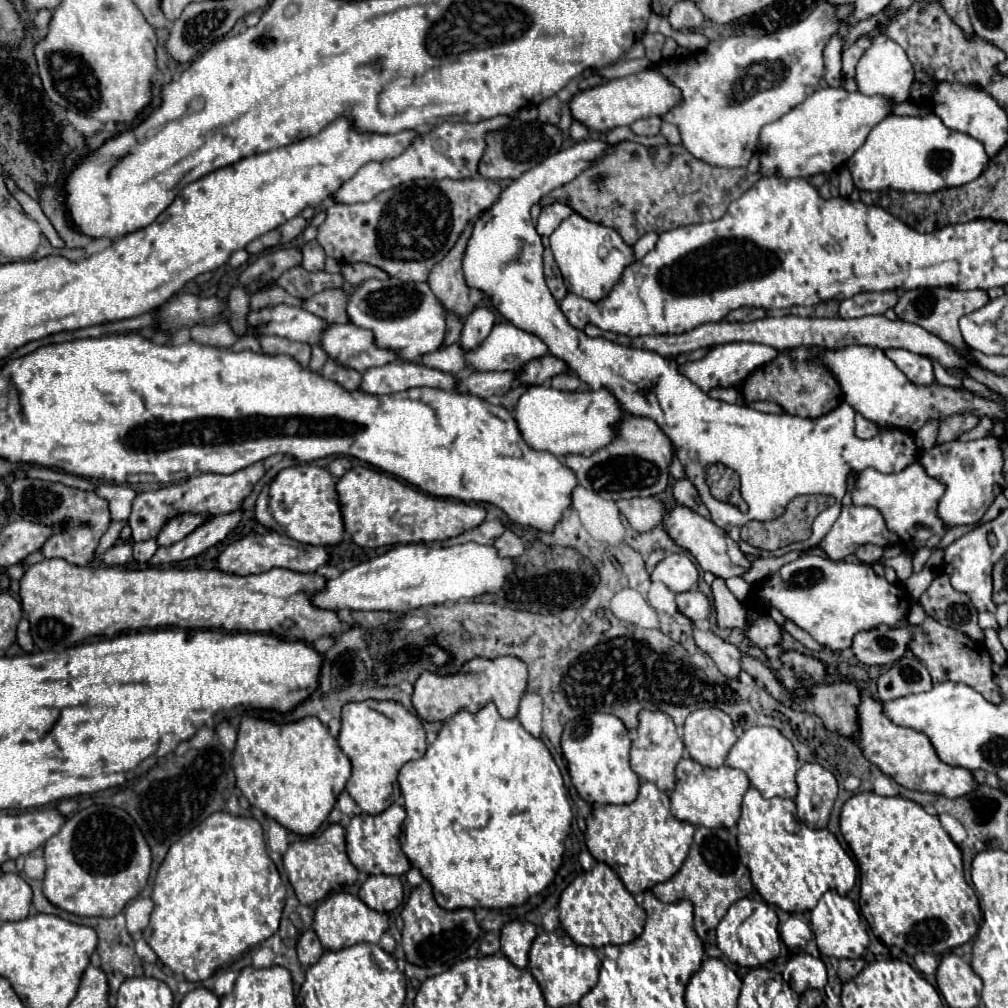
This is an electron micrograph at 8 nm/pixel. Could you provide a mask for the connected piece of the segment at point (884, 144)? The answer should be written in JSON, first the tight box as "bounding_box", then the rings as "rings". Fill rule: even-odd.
{"bounding_box":[848,113,990,193],"rings":[[[890,113],[870,131],[864,145],[848,159],[848,169],[854,185],[862,191],[896,189],[934,193],[938,189],[960,187],[974,181],[986,169],[988,161],[990,159],[978,139],[948,129],[934,113],[926,117],[898,117]]]}

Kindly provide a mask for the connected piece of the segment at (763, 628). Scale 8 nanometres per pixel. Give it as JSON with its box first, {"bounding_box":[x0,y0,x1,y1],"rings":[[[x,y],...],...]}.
{"bounding_box":[746,615,782,649],"rings":[[[760,615],[746,629],[746,637],[760,649],[768,645],[778,645],[782,639],[782,627],[772,621],[770,615]]]}

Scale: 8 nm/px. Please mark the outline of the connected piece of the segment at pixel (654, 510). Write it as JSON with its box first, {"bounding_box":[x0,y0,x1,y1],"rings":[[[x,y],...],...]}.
{"bounding_box":[616,497,666,533],"rings":[[[632,497],[624,501],[616,501],[616,505],[620,513],[626,515],[630,525],[640,533],[652,531],[664,519],[666,513],[664,505],[654,497]]]}

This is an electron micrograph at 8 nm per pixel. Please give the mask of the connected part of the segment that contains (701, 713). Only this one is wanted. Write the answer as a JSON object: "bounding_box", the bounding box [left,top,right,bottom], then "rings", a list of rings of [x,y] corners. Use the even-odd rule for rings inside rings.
{"bounding_box":[684,707,736,767],"rings":[[[712,707],[698,709],[686,717],[684,745],[694,761],[704,767],[722,767],[728,751],[736,743],[732,719]]]}

